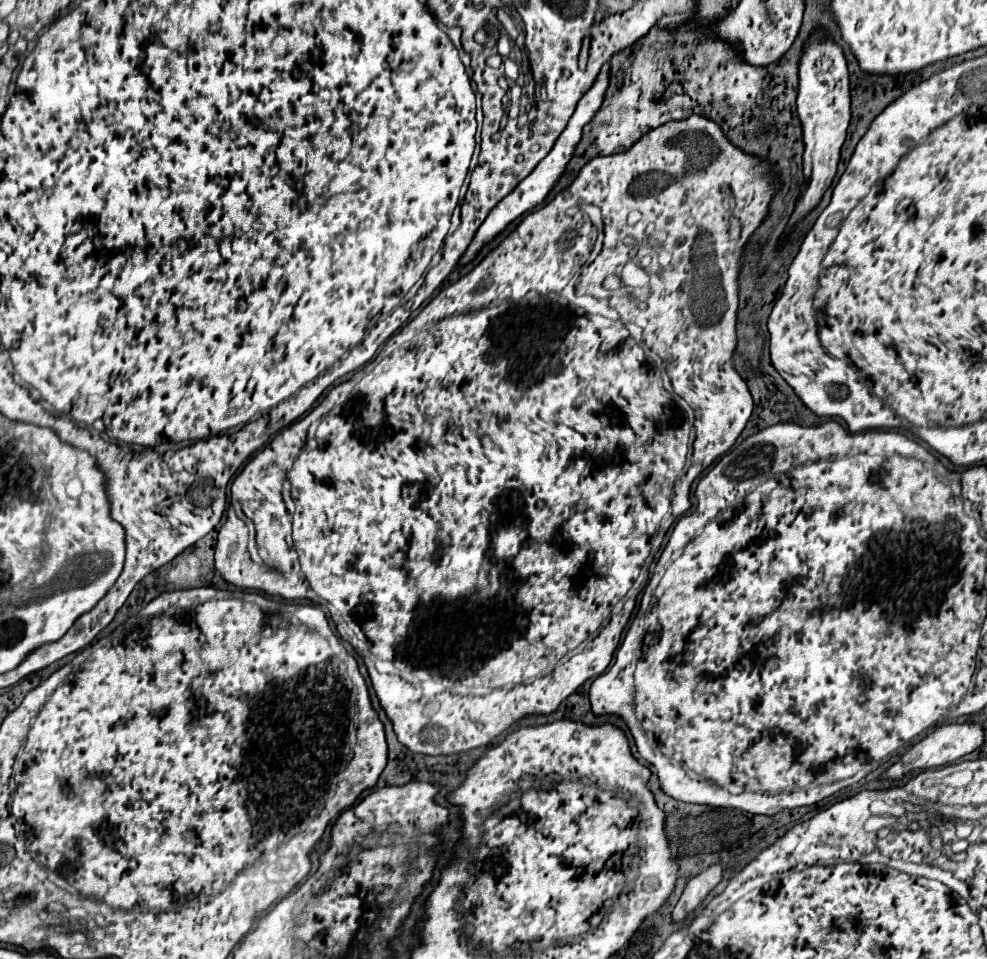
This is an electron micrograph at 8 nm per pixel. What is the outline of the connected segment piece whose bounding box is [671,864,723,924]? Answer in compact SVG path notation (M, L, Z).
M715 864L687 882L687 886L685 886L685 890L683 890L677 906L673 908L673 914L671 914L675 924L685 922L685 918L689 914L693 914L703 904L703 900L709 896L709 892L721 882L721 874L723 874L721 864Z

